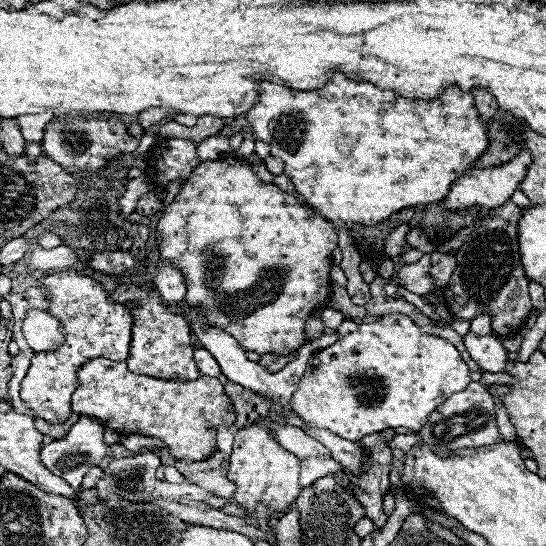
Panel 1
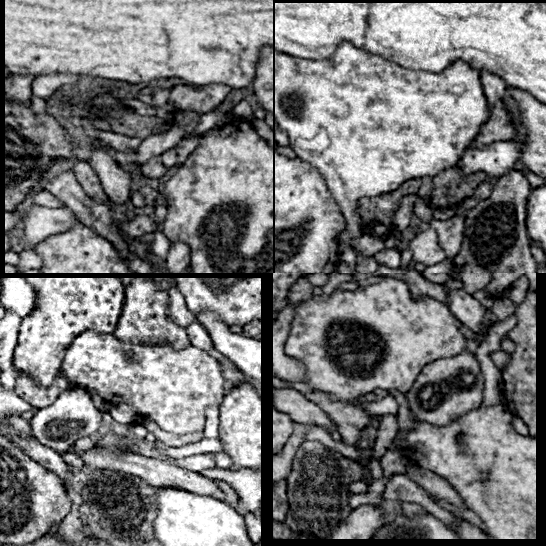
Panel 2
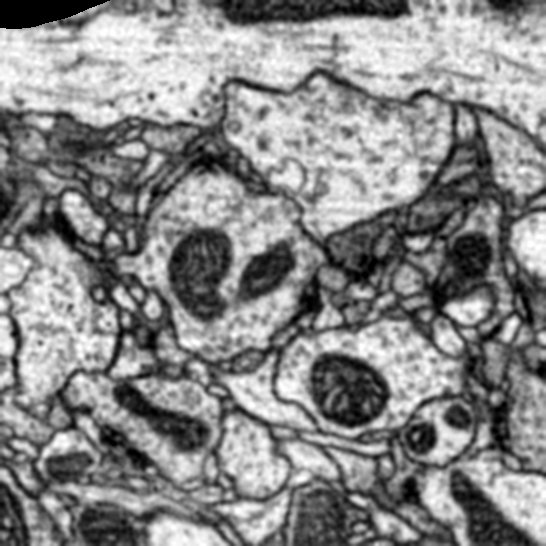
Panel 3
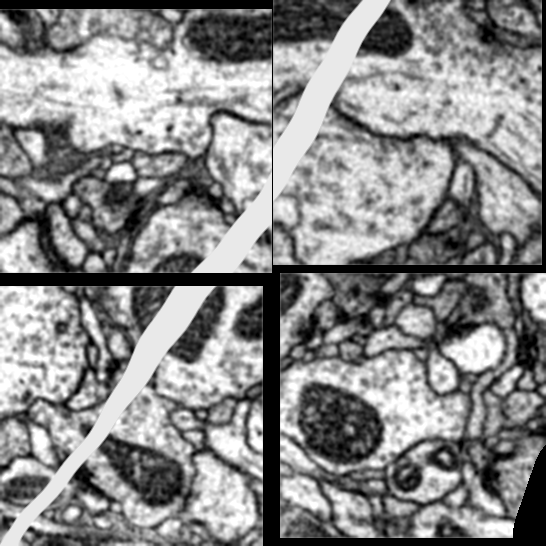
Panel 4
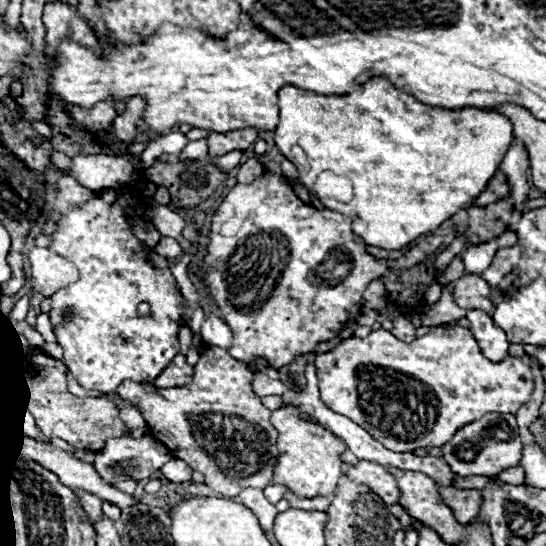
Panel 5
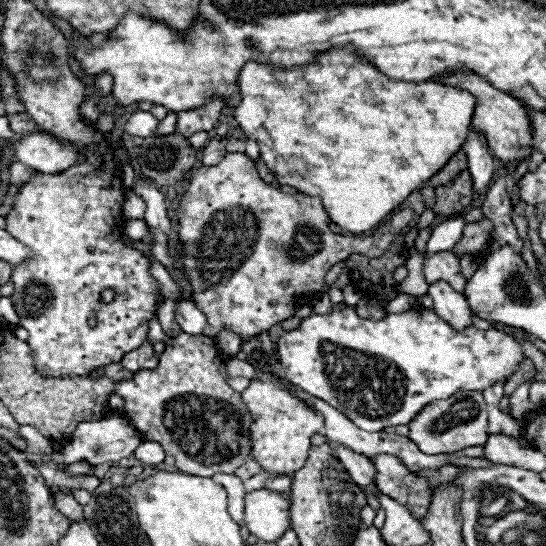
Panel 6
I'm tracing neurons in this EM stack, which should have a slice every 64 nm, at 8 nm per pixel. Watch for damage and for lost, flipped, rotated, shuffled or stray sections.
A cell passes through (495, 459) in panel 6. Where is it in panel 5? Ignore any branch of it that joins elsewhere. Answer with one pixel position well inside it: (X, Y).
(543, 473)

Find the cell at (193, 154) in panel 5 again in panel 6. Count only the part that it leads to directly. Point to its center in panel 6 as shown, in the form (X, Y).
(166, 126)

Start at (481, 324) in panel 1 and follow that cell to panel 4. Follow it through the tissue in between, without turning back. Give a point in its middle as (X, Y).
(476, 351)

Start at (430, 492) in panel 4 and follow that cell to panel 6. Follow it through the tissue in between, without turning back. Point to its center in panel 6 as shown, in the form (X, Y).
(444, 427)

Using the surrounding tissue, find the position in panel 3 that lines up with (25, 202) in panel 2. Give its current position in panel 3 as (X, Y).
(0, 248)

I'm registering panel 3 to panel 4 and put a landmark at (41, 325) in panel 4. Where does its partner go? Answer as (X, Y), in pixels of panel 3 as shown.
(74, 297)

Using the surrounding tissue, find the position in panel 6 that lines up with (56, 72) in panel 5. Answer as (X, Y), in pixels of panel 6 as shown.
(18, 57)

